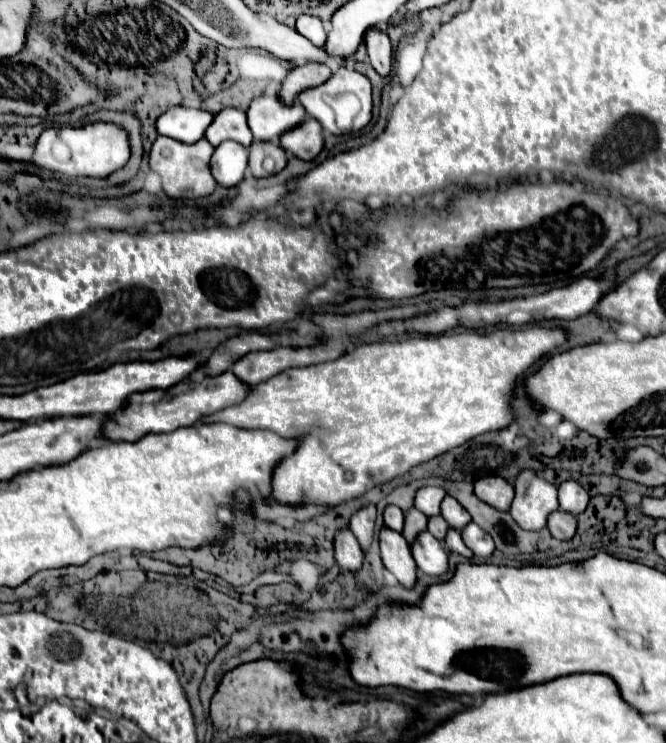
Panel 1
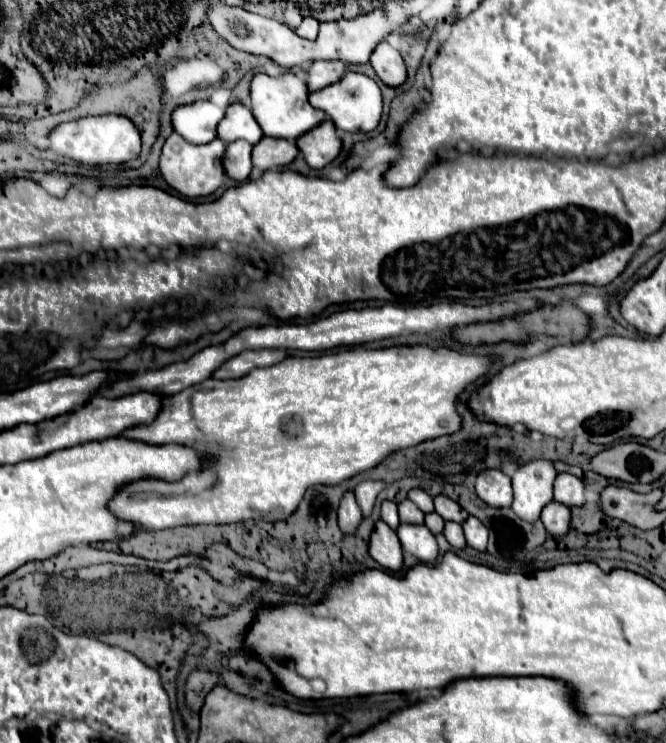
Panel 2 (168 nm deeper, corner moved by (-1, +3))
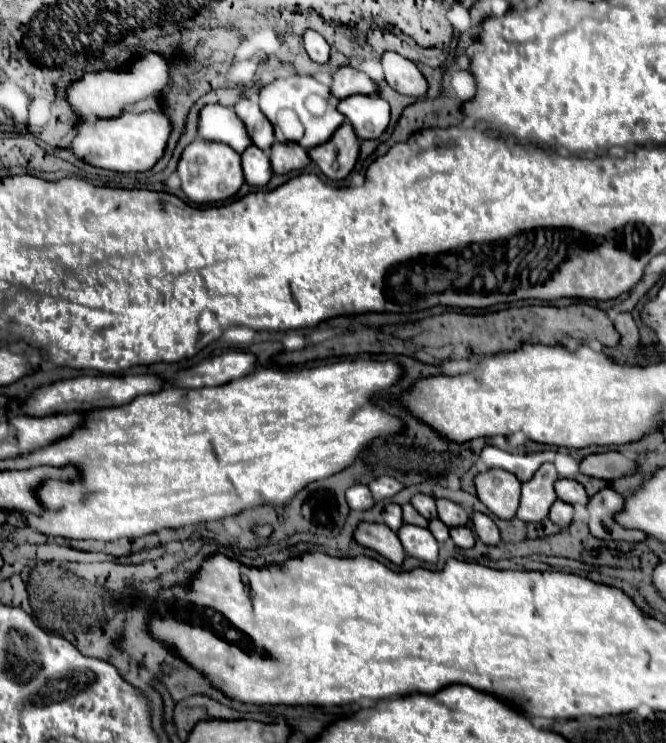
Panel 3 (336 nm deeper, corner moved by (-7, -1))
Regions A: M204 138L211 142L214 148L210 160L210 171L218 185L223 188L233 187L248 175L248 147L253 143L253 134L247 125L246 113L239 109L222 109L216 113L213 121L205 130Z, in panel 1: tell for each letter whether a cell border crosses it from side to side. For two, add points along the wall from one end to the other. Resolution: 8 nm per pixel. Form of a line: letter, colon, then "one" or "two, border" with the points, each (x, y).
A: two, border (214, 148), (227, 139), (235, 140), (247, 148)

